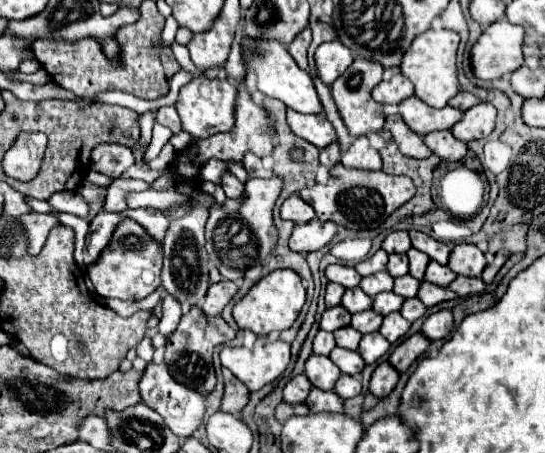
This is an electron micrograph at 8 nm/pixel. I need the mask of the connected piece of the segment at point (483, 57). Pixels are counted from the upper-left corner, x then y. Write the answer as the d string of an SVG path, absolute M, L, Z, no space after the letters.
M499 19L491 23L471 49L473 73L491 81L513 73L523 65L523 27Z

